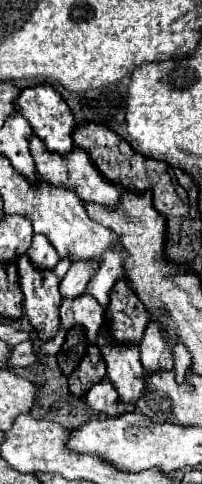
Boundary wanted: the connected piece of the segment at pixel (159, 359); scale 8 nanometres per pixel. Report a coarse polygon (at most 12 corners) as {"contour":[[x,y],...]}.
{"contour":[[157,323],[147,325],[139,345],[149,375],[173,369],[169,347],[161,343]]}

